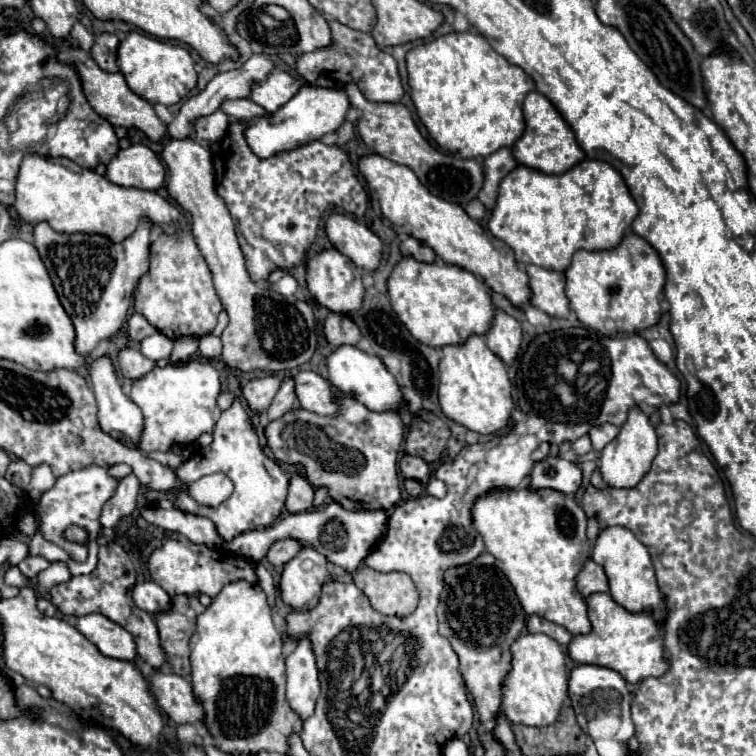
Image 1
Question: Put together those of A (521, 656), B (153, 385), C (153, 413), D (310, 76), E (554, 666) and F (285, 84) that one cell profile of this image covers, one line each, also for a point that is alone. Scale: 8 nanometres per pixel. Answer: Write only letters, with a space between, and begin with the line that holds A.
A E
B C
D
F

